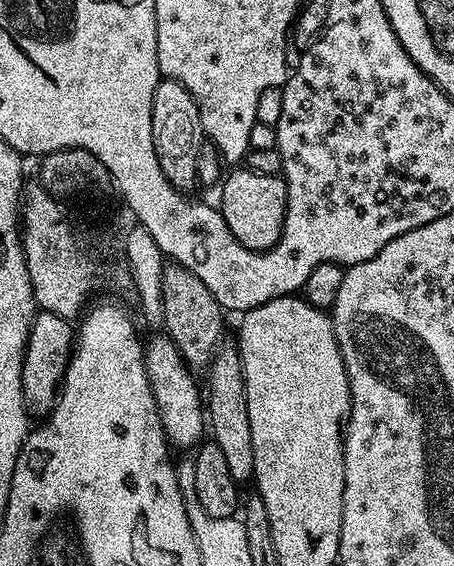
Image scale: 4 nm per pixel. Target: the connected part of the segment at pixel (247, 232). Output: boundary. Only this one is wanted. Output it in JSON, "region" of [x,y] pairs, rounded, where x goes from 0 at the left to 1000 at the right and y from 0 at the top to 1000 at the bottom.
{"region":[[[513,299],[485,325],[487,359],[482,371],[500,405],[535,433],[555,443],[593,443],[610,431],[623,412],[628,364],[637,359],[637,332],[619,309],[581,309],[546,299]]]}

